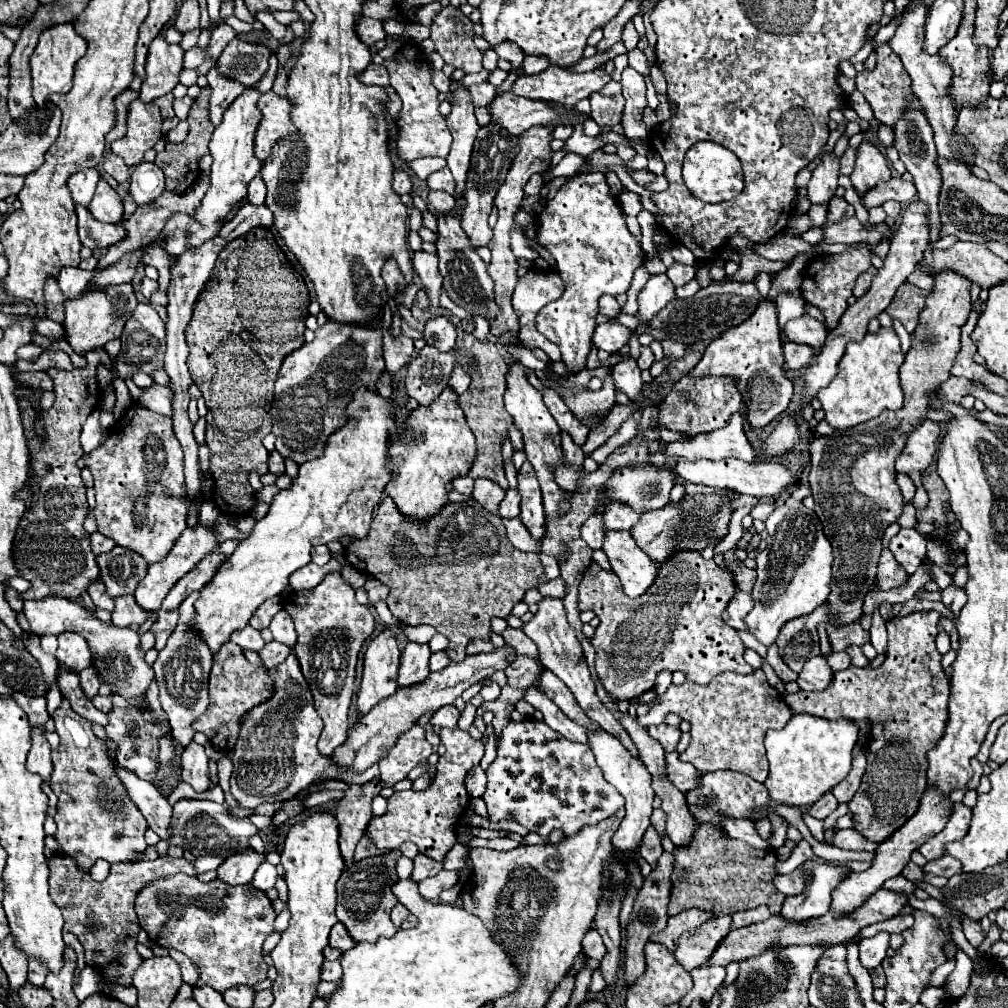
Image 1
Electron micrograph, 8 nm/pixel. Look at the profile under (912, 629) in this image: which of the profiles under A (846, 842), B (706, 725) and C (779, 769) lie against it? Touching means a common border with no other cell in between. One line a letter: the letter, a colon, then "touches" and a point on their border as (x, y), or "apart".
A: touches (863, 836)
B: touches (787, 704)
C: touches (824, 717)

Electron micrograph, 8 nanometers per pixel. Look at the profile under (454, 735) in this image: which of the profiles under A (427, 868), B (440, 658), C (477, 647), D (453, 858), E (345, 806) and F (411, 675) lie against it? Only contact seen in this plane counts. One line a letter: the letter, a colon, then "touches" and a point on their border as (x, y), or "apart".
A: touches (430, 857)
B: apart
C: apart
D: touches (448, 851)
E: touches (367, 825)
F: apart

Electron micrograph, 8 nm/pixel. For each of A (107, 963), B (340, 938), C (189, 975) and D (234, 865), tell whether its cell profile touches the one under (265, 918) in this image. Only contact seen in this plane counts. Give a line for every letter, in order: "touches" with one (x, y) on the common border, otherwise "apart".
A: touches (141, 890)
B: apart
C: touches (189, 959)
D: touches (231, 884)

